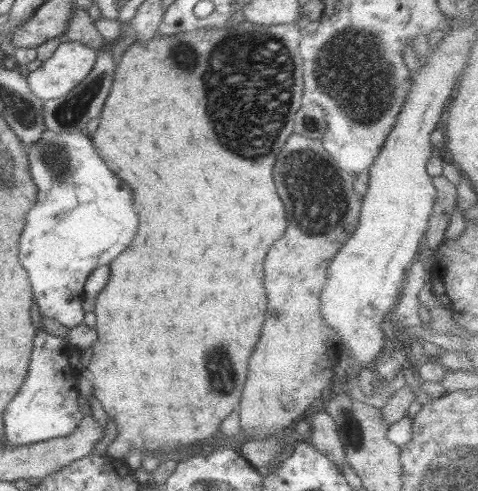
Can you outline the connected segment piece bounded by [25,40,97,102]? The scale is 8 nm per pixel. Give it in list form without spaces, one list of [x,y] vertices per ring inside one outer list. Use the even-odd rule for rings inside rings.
[[[62,41],[54,54],[32,72],[25,72],[30,90],[43,102],[62,98],[76,88],[96,64],[97,52],[76,41]]]

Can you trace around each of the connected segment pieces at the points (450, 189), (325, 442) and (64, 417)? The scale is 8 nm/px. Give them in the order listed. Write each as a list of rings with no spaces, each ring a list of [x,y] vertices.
[[[444,175],[433,176],[431,179],[437,195],[425,237],[428,240],[428,247],[434,250],[444,240],[451,214],[457,207],[457,192],[455,184],[452,184]]]
[[[324,410],[314,414],[309,419],[311,423],[310,442],[322,453],[325,454],[342,473],[342,466],[349,460],[345,455],[335,420]]]
[[[44,330],[37,331],[26,382],[20,386],[20,392],[8,404],[4,414],[7,446],[20,446],[68,436],[78,426],[83,415],[78,392],[81,372],[70,364],[69,357],[73,349],[68,335],[56,336]]]

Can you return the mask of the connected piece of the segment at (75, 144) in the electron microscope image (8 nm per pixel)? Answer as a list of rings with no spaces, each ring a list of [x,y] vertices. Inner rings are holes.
[[[45,129],[38,142],[28,148],[30,174],[38,186],[36,206],[28,212],[26,228],[20,240],[20,264],[30,274],[34,300],[40,317],[56,320],[68,330],[83,323],[84,284],[100,264],[110,264],[136,236],[138,214],[134,210],[130,188],[120,182],[96,154],[91,137],[83,132],[52,132]]]

